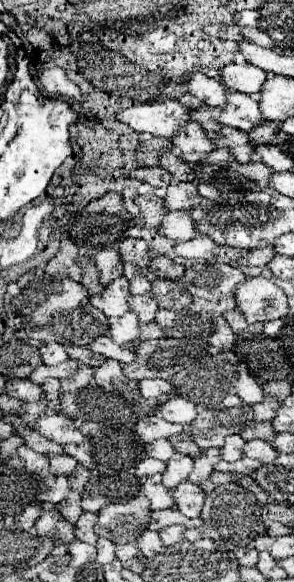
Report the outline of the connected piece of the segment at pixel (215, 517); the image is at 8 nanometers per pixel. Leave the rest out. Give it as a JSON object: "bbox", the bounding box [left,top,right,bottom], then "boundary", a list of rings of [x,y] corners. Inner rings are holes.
{"bbox":[185,482,265,546],"boundary":[[[235,482],[217,486],[211,494],[207,494],[207,502],[203,506],[201,518],[205,520],[205,524],[201,528],[187,530],[185,532],[187,540],[213,538],[213,540],[227,540],[235,546],[251,546],[257,536],[265,534],[265,524],[261,520],[261,506],[259,506],[255,494]]]}

